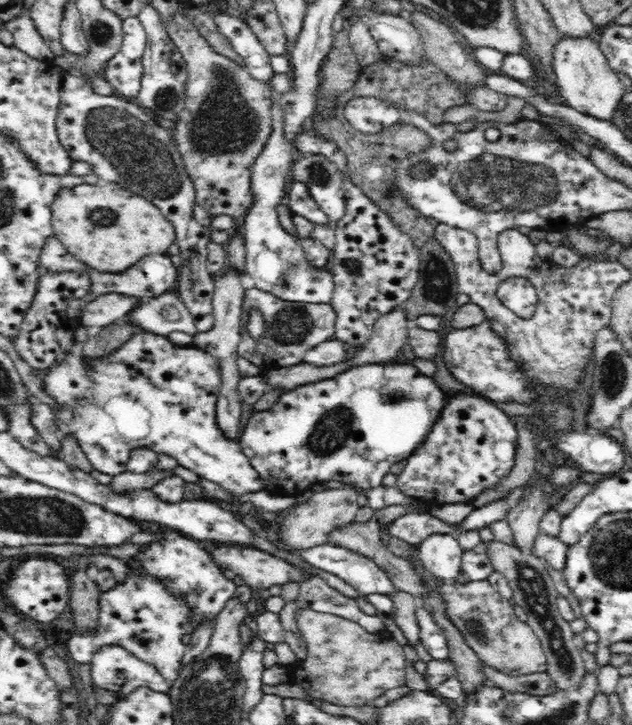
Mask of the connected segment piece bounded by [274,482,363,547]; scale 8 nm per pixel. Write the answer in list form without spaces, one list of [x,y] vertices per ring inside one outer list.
[[[350,482],[343,483],[340,488],[314,493],[306,503],[296,504],[289,510],[288,516],[279,522],[282,530],[274,537],[286,540],[286,543],[296,547],[312,547],[327,543],[326,535],[330,531],[354,521],[361,508],[357,502],[358,496],[362,494],[363,490],[358,487],[358,484]]]

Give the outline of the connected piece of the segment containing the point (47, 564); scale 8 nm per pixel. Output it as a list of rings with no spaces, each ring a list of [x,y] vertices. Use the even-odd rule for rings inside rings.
[[[44,558],[28,559],[19,564],[11,582],[2,592],[13,603],[16,611],[40,623],[54,621],[68,605],[69,580],[63,568],[54,561]]]

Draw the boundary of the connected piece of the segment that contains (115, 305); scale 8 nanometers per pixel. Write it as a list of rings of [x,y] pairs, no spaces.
[[[120,294],[97,296],[85,306],[77,325],[91,332],[109,327],[124,319],[137,302],[136,297],[130,298]]]

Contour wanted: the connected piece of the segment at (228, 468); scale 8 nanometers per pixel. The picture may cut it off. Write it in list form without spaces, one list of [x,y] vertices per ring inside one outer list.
[[[138,331],[134,333],[113,355],[108,358],[100,359],[93,368],[93,371],[84,367],[84,361],[78,354],[68,355],[64,362],[52,367],[49,373],[43,378],[43,386],[45,391],[55,397],[61,404],[59,408],[54,408],[58,429],[61,433],[71,432],[78,437],[80,444],[86,456],[90,459],[93,468],[103,472],[104,474],[111,474],[112,477],[116,477],[117,474],[126,472],[126,466],[128,462],[128,454],[132,448],[136,446],[149,446],[152,450],[158,452],[167,452],[178,459],[180,465],[189,468],[196,472],[200,478],[209,480],[210,482],[219,484],[224,490],[228,491],[232,495],[240,497],[245,494],[252,494],[256,492],[268,492],[270,494],[279,494],[280,491],[276,487],[270,484],[268,479],[264,479],[262,475],[251,465],[248,457],[242,453],[240,445],[236,440],[228,440],[224,438],[224,435],[220,433],[216,423],[214,423],[214,414],[216,410],[216,403],[220,389],[223,383],[220,363],[218,359],[209,352],[202,350],[196,346],[190,347],[177,347],[174,343],[168,341],[167,337],[156,336],[150,333],[144,333]]]

